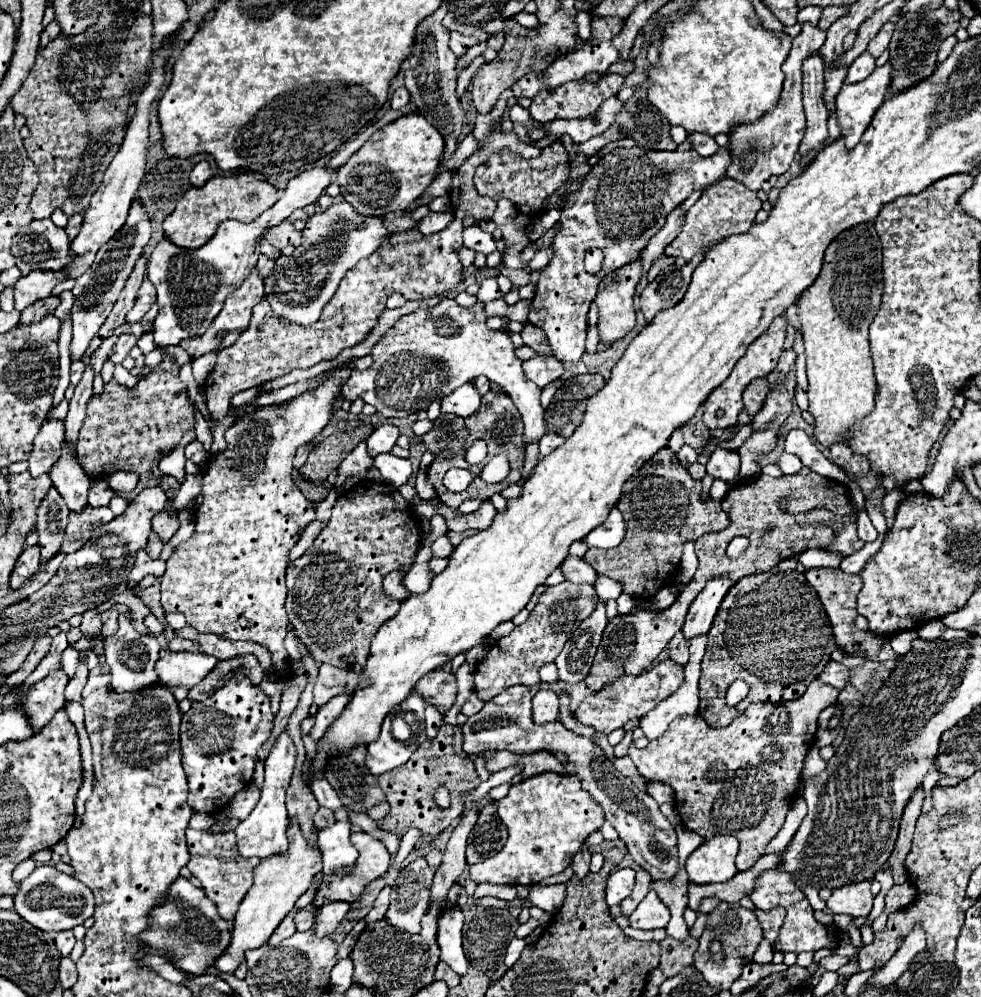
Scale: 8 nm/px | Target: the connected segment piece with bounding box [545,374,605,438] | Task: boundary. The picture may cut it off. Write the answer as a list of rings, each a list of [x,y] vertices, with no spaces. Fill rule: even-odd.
[[[579,374],[563,380],[555,392],[551,404],[545,410],[547,432],[569,436],[583,420],[587,400],[603,388],[605,378],[601,374]]]

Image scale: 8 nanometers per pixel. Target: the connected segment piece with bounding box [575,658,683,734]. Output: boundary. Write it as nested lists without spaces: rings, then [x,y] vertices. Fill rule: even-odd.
[[[671,658],[661,660],[659,664],[641,672],[639,676],[621,676],[605,684],[599,692],[585,696],[585,700],[579,704],[575,712],[575,718],[595,728],[597,732],[609,734],[617,728],[623,728],[623,724],[633,718],[645,716],[651,708],[655,708],[655,704],[659,704],[659,700],[665,700],[671,692],[675,692],[675,688],[679,688],[681,682],[683,682],[683,668],[675,664]]]

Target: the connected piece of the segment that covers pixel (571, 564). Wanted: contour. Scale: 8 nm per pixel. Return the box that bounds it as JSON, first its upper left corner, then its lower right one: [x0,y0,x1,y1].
[563,558,597,584]

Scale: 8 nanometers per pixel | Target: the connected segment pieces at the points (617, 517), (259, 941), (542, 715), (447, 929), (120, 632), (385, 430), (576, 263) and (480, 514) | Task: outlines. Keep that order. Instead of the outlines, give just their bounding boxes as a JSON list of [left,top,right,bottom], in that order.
[[583,508,625,548],[215,820,321,974],[533,688,559,724],[437,906,469,976],[105,612,159,692],[367,424,399,456],[529,146,731,362],[455,500,497,532]]

